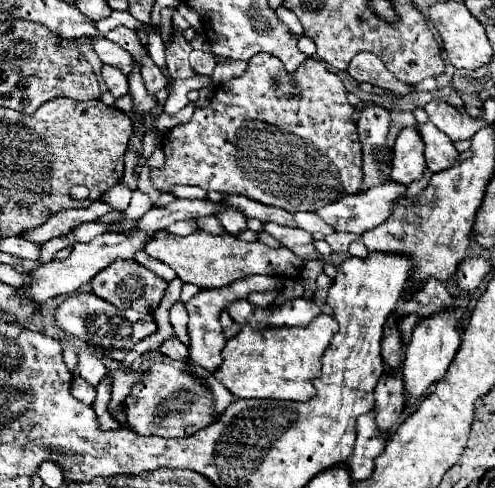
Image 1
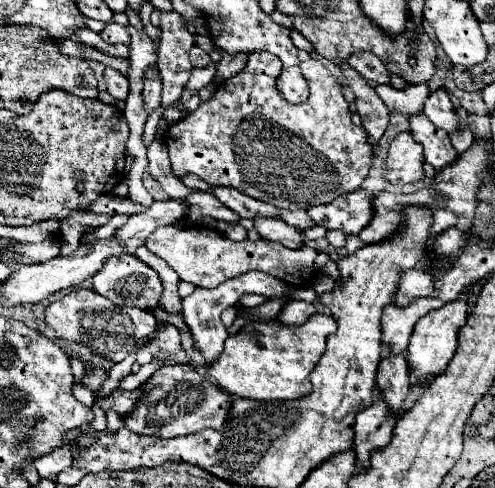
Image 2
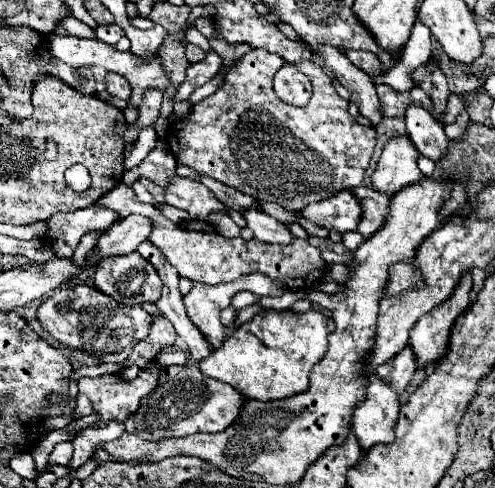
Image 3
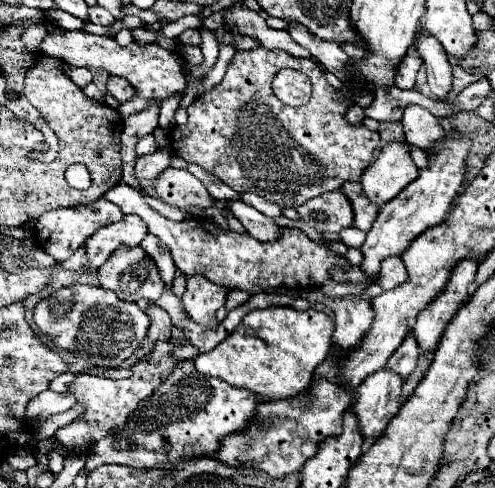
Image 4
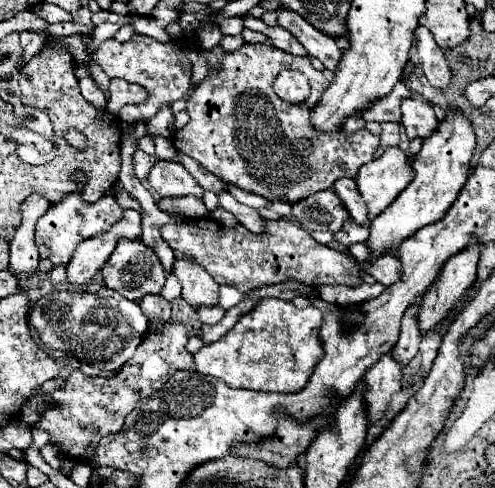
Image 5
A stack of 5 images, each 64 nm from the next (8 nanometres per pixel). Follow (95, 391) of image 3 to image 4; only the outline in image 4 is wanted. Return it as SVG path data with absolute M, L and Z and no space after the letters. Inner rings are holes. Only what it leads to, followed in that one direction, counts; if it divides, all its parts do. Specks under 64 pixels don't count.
M174 340L158 342L148 358L142 358L138 364L132 366L134 374L132 374L132 378L126 378L126 380L110 380L110 378L88 376L88 374L76 376L76 382L68 388L68 392L72 392L76 396L76 400L86 406L86 412L80 418L76 418L72 424L60 428L56 432L56 440L62 442L70 450L86 448L86 446L90 450L100 438L108 436L112 428L122 428L126 424L128 414L132 410L136 410L140 400L150 396L162 384L162 380L172 372L172 368L178 364L172 358L174 350L176 350Z

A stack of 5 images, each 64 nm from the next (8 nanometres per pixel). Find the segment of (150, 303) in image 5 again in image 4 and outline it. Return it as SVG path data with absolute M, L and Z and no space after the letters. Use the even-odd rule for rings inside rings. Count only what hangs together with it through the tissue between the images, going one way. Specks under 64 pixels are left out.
M154 304L154 306L150 306L150 308L146 310L146 314L152 318L152 320L150 320L150 322L152 322L152 324L150 324L150 332L148 332L148 336L142 340L140 350L136 350L136 354L134 354L130 360L124 360L124 364L120 364L120 368L130 368L132 364L138 362L138 358L148 356L158 340L170 340L170 338L172 338L172 322L170 322L170 316L168 316L162 308L158 308L158 306Z

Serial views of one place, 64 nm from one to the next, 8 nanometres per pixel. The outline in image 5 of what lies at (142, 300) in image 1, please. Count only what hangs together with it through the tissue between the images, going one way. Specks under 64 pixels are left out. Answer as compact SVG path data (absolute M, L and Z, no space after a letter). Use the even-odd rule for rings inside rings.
M120 240L116 250L122 250L118 258L110 258L104 268L100 270L104 284L110 290L116 290L120 296L124 296L126 300L142 300L146 294L160 294L166 278L164 278L164 270L162 264L158 260L158 256L142 244L142 240ZM128 256L132 256L132 262L128 262Z

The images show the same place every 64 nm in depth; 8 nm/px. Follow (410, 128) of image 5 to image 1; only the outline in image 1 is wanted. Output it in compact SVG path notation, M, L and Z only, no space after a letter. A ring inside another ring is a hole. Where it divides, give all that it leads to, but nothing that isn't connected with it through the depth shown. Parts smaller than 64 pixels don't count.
M432 122L420 124L418 130L426 144L424 156L426 156L428 168L432 172L442 172L452 168L452 164L456 164L456 158L458 158L458 150L454 148L452 140L448 140L448 136L444 136Z

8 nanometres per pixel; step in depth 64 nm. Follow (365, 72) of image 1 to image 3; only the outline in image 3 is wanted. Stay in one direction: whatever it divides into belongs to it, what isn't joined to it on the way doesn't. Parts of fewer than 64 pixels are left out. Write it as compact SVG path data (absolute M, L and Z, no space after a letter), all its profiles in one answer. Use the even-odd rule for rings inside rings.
M348 50L346 56L348 56L348 60L352 64L356 64L358 68L362 68L362 72L366 72L368 76L380 76L380 74L384 74L380 60L374 54L370 54L370 52L364 52L364 50Z

